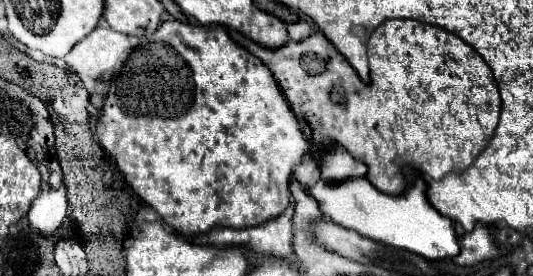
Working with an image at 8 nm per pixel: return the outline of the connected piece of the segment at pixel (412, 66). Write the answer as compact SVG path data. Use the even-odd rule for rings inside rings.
M413 19L383 21L367 41L371 83L359 79L357 71L323 33L315 33L297 43L289 41L277 49L267 49L235 31L231 31L231 37L271 69L297 115L305 139L315 147L345 147L357 161L367 165L367 179L387 195L403 195L407 189L401 173L403 167L421 169L433 179L463 173L485 151L497 129L501 95L489 65L485 65L485 59L473 47L437 25L425 25Z

